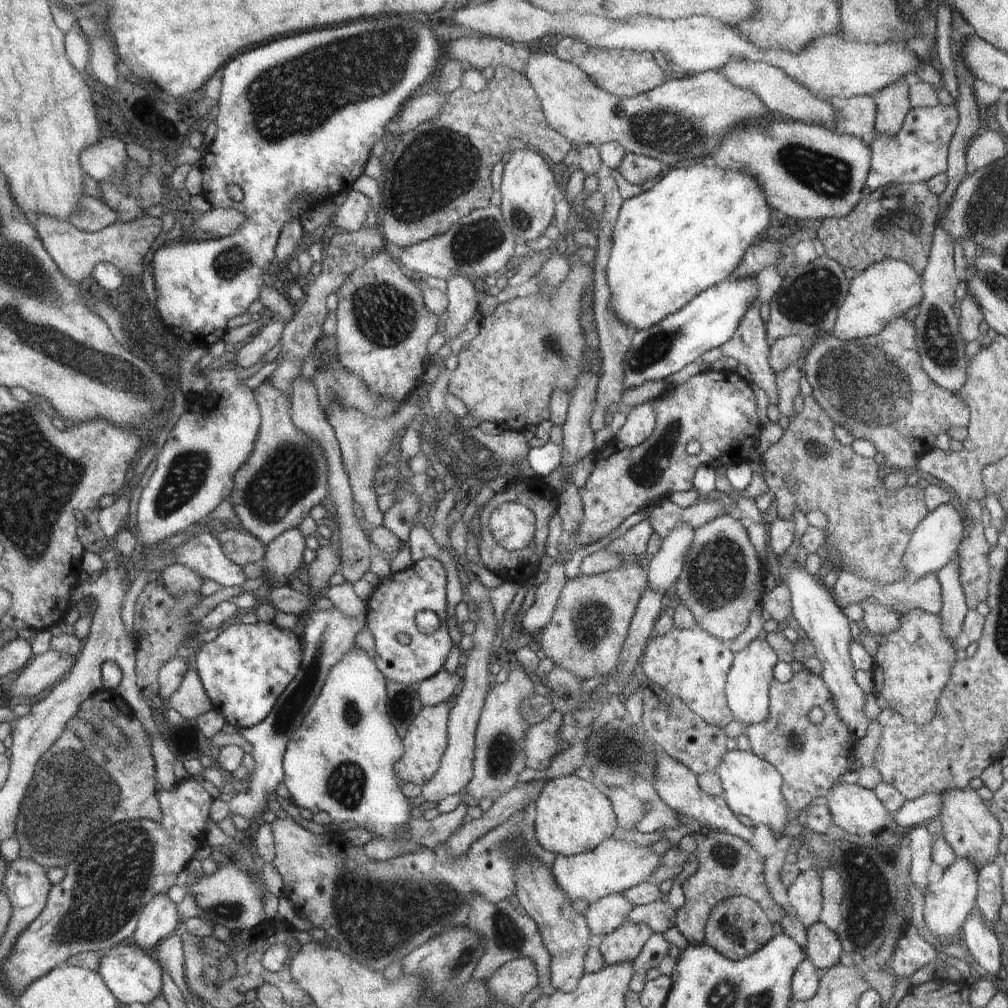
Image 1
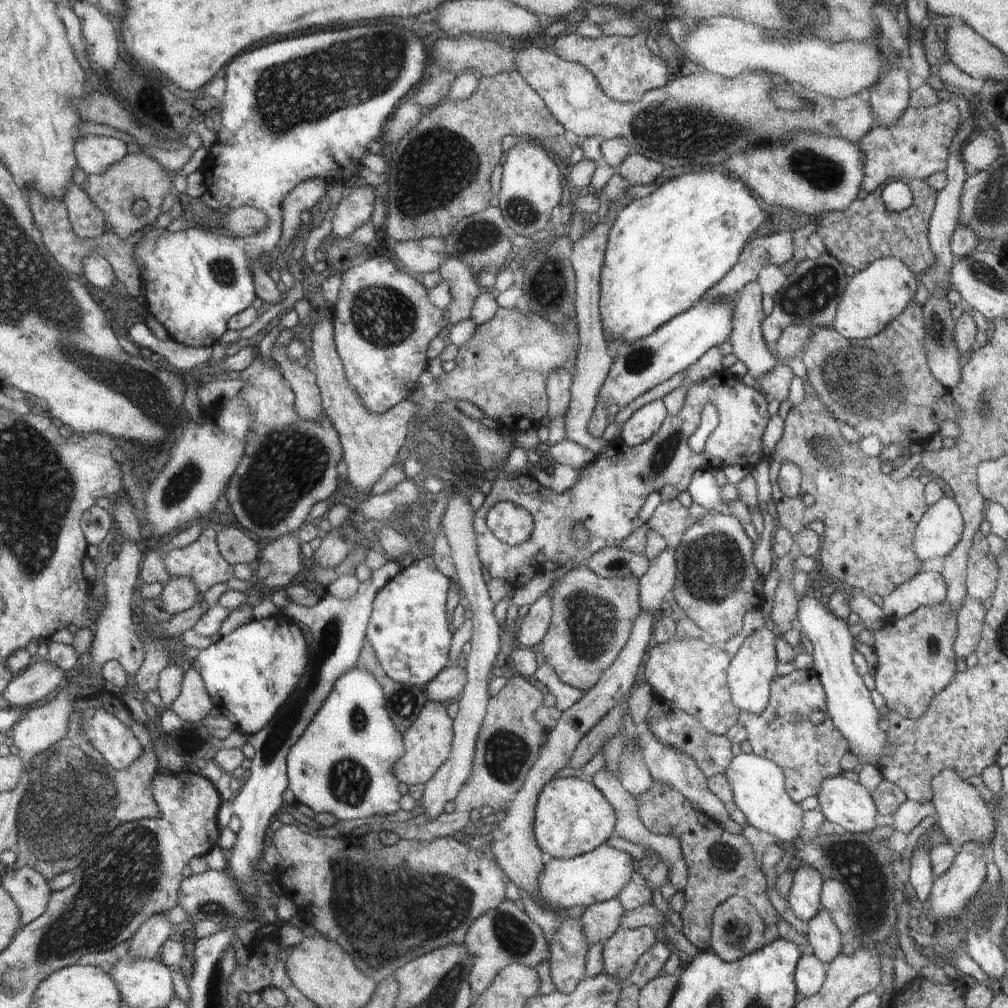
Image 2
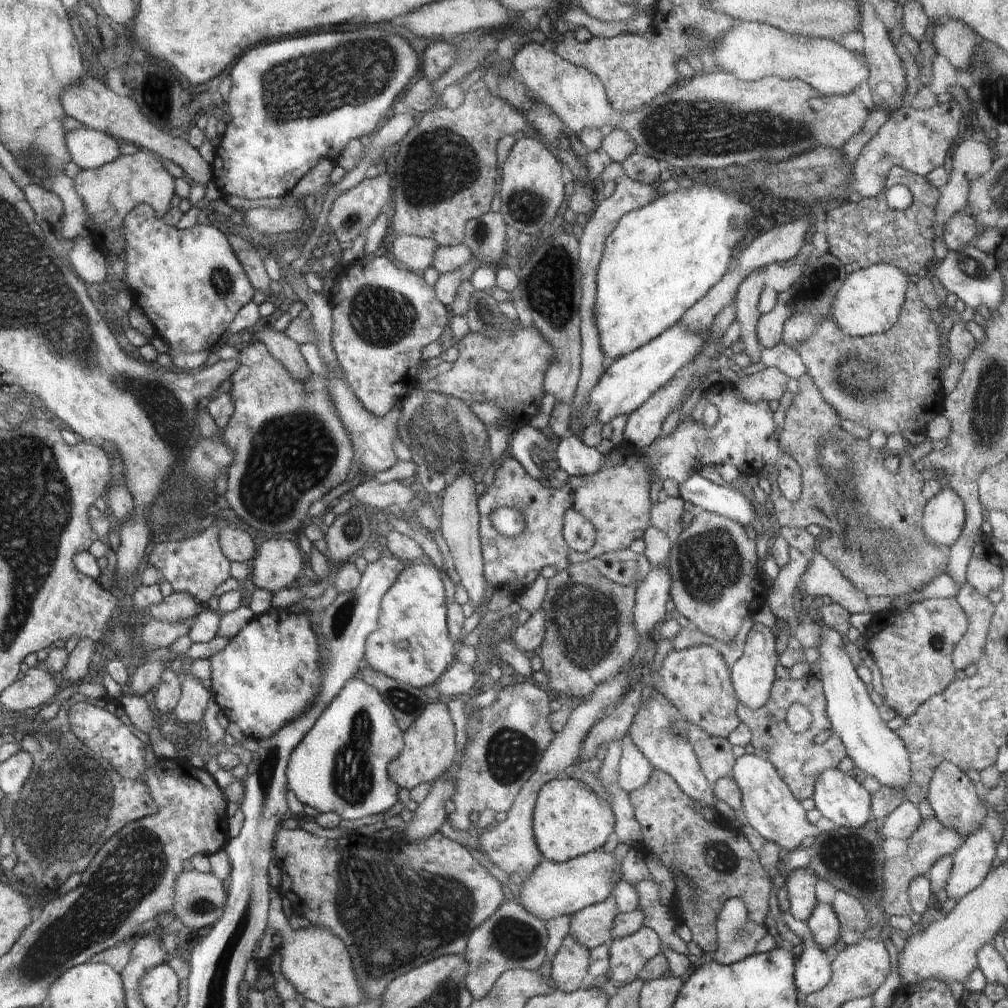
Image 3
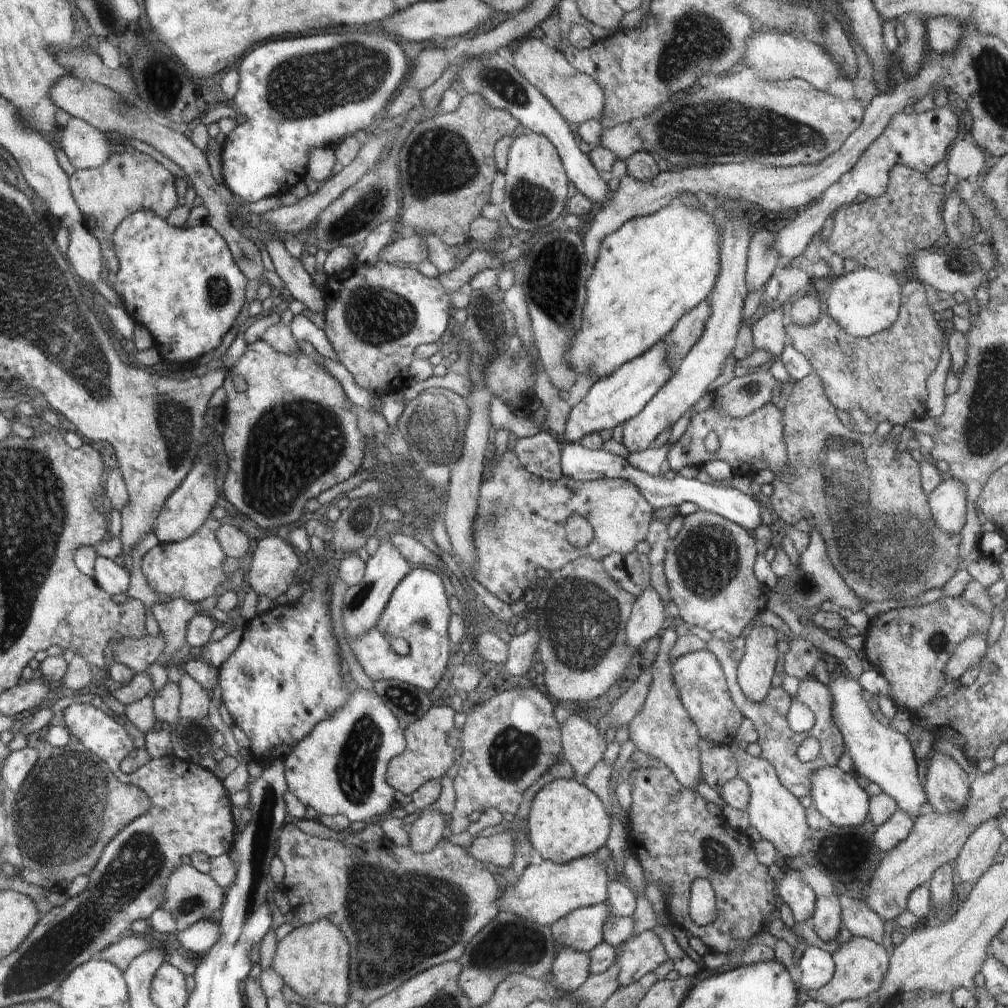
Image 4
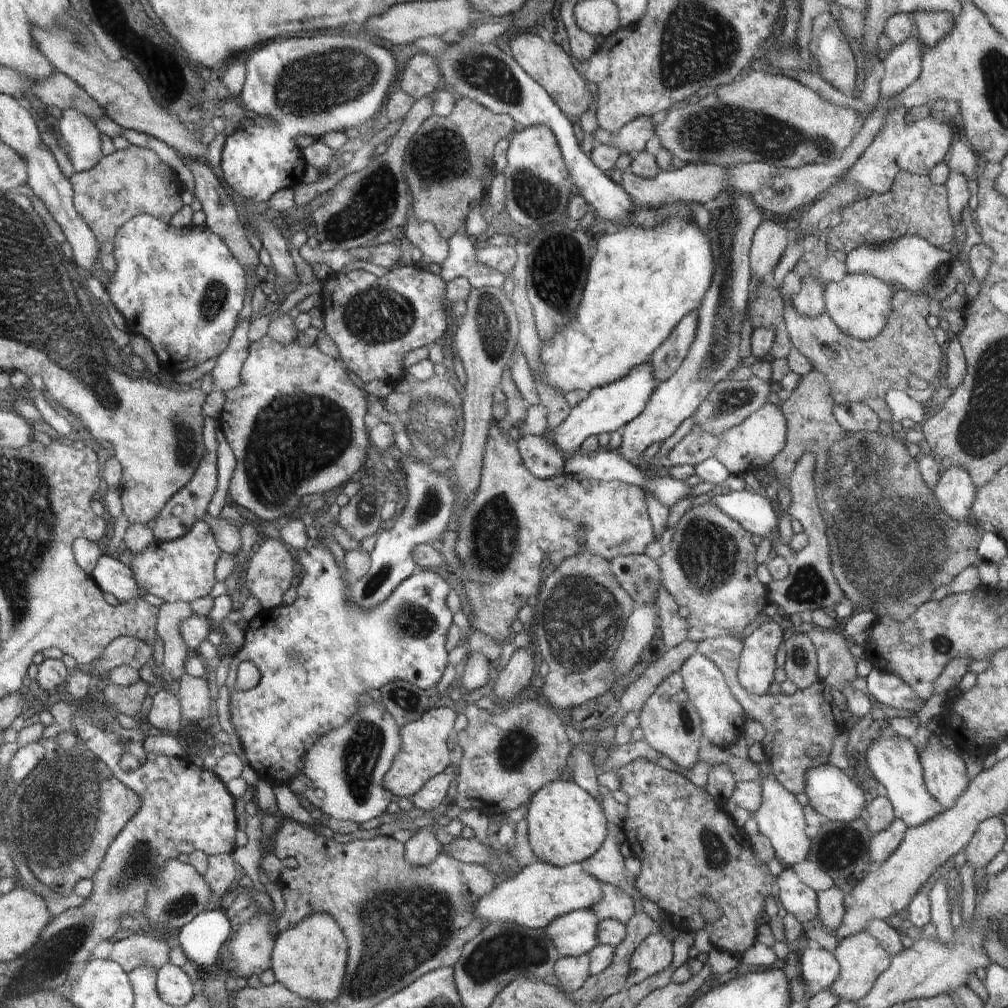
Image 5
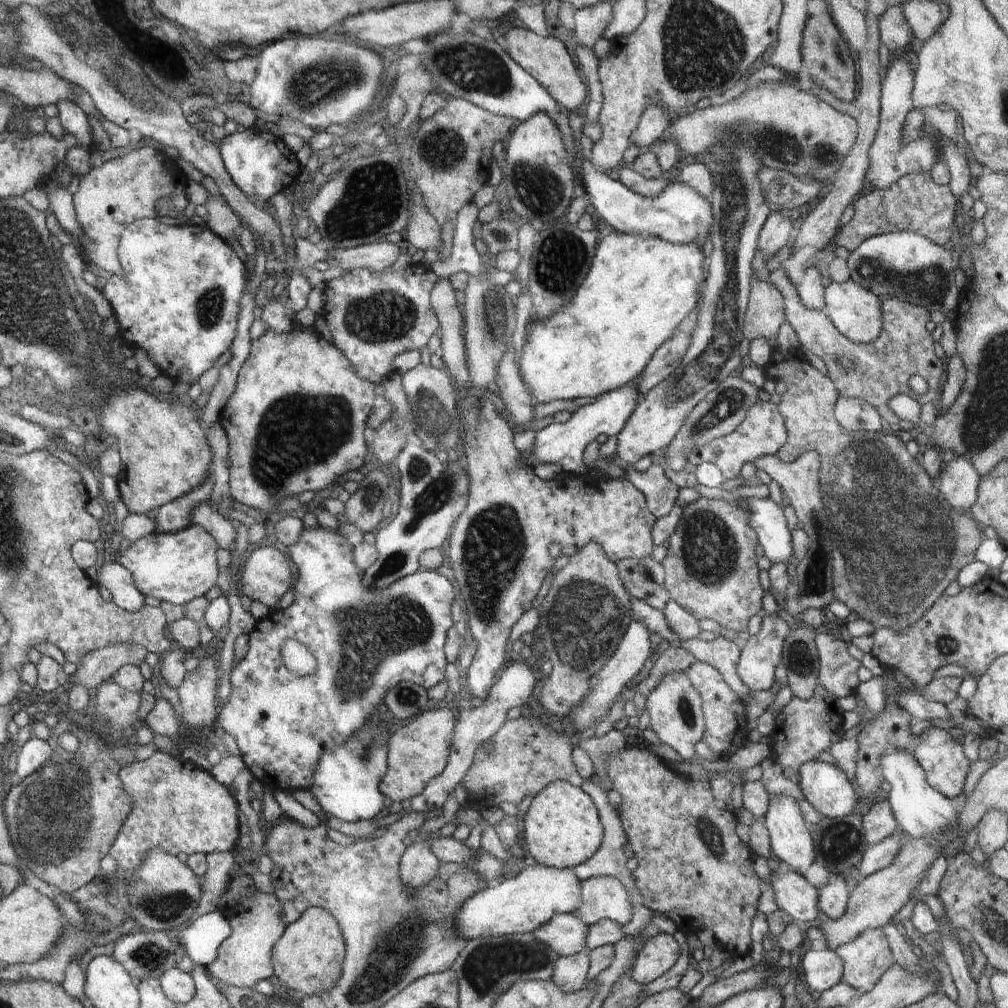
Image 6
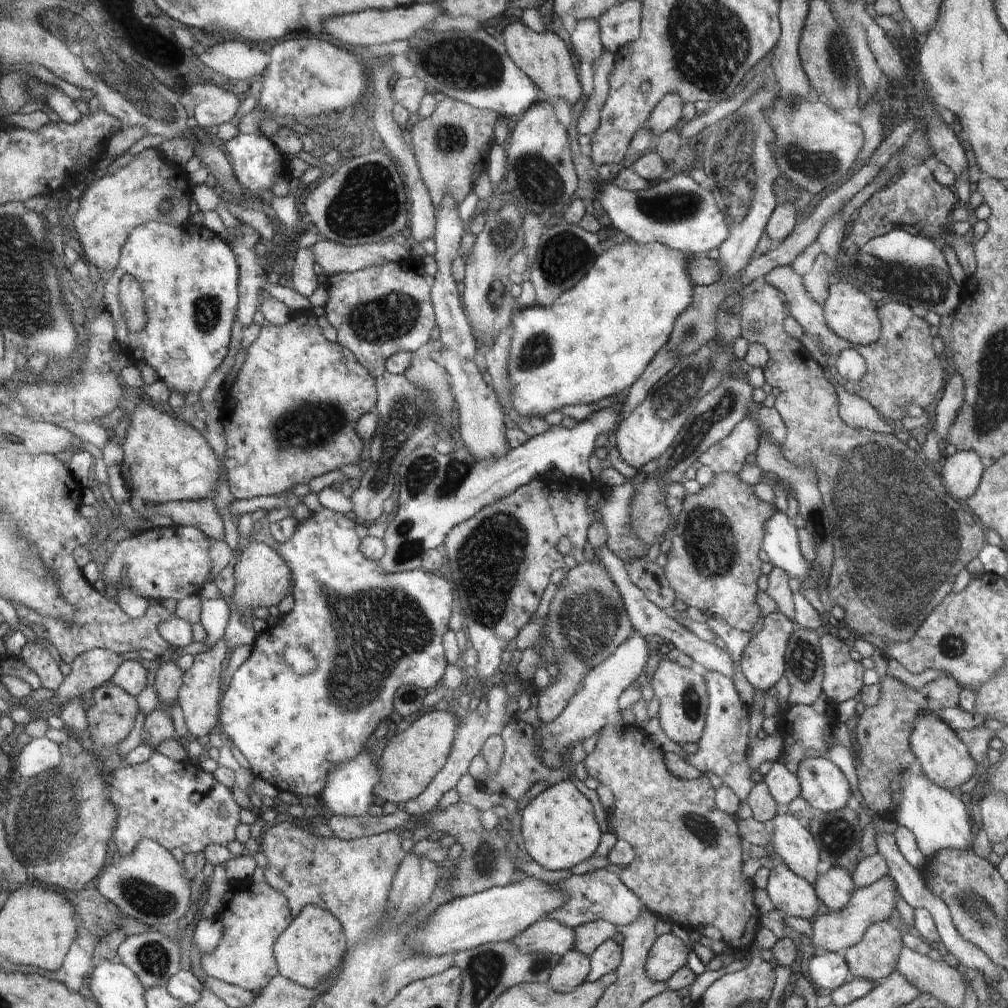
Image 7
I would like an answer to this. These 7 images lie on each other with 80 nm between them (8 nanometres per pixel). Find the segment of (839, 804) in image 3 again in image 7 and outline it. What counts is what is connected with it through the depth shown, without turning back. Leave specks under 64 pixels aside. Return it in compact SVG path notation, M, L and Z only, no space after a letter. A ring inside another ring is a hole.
M825 756L819 758L806 757L798 766L795 775L800 782L800 795L815 813L830 813L846 808L850 797L853 797L845 775Z

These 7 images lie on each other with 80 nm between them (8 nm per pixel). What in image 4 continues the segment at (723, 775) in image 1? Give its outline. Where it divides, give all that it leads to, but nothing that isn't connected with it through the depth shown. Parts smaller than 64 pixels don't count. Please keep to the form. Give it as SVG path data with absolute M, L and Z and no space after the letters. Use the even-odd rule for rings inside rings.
M738 744L730 745L735 752L738 776L748 784L750 799L746 813L750 818L750 827L756 828L764 840L770 841L781 855L782 863L800 856L805 852L803 844L810 836L810 827L806 823L805 809L800 800L782 786L774 768L762 758L754 758L745 751L737 749Z

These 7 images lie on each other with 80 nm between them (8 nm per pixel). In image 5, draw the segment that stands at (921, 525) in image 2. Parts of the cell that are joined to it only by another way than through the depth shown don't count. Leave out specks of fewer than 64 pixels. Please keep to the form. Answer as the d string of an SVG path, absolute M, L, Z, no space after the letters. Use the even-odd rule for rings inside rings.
M951 467L941 474L931 494L954 522L966 523L972 520L971 509L976 492L970 474L962 468Z

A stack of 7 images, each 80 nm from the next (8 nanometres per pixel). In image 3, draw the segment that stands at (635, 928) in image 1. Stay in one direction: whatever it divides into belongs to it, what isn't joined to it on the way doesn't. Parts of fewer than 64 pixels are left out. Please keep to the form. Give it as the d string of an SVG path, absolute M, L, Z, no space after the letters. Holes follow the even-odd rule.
M642 926L637 933L614 939L609 945L610 972L606 974L607 980L612 980L613 969L624 966L626 980L636 978L636 974L644 968L644 964L654 958L663 949L660 936L657 931Z

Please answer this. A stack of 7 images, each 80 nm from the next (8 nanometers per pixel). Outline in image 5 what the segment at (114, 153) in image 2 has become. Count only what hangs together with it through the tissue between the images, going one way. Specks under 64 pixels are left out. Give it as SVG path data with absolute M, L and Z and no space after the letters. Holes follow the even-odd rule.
M62 110L59 131L69 147L68 158L76 172L94 168L104 156L101 148L100 132L93 122L78 110Z

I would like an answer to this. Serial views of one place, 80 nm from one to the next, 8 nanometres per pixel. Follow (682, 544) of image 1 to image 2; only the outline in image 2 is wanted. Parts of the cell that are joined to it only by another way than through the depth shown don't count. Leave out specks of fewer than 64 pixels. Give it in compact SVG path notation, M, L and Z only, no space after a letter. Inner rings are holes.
M667 546L667 550L663 553L660 553L656 558L653 558L649 561L650 566L646 571L644 576L641 576L639 579L640 586L640 603L641 610L646 613L654 615L656 618L660 616L663 607L666 608L665 601L666 594L673 589L676 576L676 559L675 559L675 548L672 549Z

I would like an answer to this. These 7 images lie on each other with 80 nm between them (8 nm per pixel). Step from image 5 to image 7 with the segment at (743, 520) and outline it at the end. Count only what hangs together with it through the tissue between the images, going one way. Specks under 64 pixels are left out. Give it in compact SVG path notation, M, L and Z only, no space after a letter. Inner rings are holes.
M776 507L774 514L764 522L762 550L768 555L770 563L784 570L788 577L804 582L804 578L810 575L810 563L802 558L798 546L797 528L787 514Z

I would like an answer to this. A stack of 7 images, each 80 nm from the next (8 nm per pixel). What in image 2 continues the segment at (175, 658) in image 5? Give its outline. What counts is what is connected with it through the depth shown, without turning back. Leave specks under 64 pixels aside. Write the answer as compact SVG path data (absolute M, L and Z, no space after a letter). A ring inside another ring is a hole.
M174 577L162 589L161 607L167 613L177 615L191 609L200 599L199 592L188 578Z

